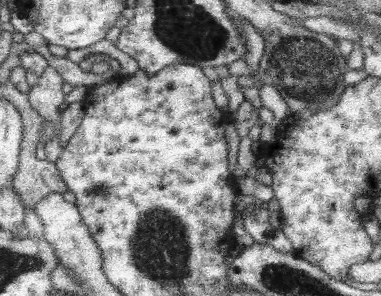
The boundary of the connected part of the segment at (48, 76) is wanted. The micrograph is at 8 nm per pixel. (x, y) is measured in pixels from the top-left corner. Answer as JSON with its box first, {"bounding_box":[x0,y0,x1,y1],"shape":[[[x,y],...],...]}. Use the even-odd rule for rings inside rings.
{"bounding_box":[29,67,66,130],"shape":[[[49,67],[46,73],[39,78],[38,83],[31,87],[29,92],[30,102],[33,107],[49,122],[53,122],[60,130],[62,122],[62,111],[66,108],[66,94],[62,92],[62,85],[65,84],[64,77]]]}

